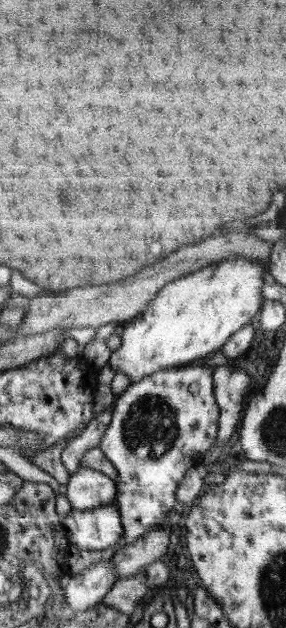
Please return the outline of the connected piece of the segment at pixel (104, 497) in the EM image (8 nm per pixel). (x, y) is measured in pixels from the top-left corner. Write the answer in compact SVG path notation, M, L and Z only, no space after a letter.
M79 465L64 489L74 510L91 510L116 503L117 481L100 470Z

